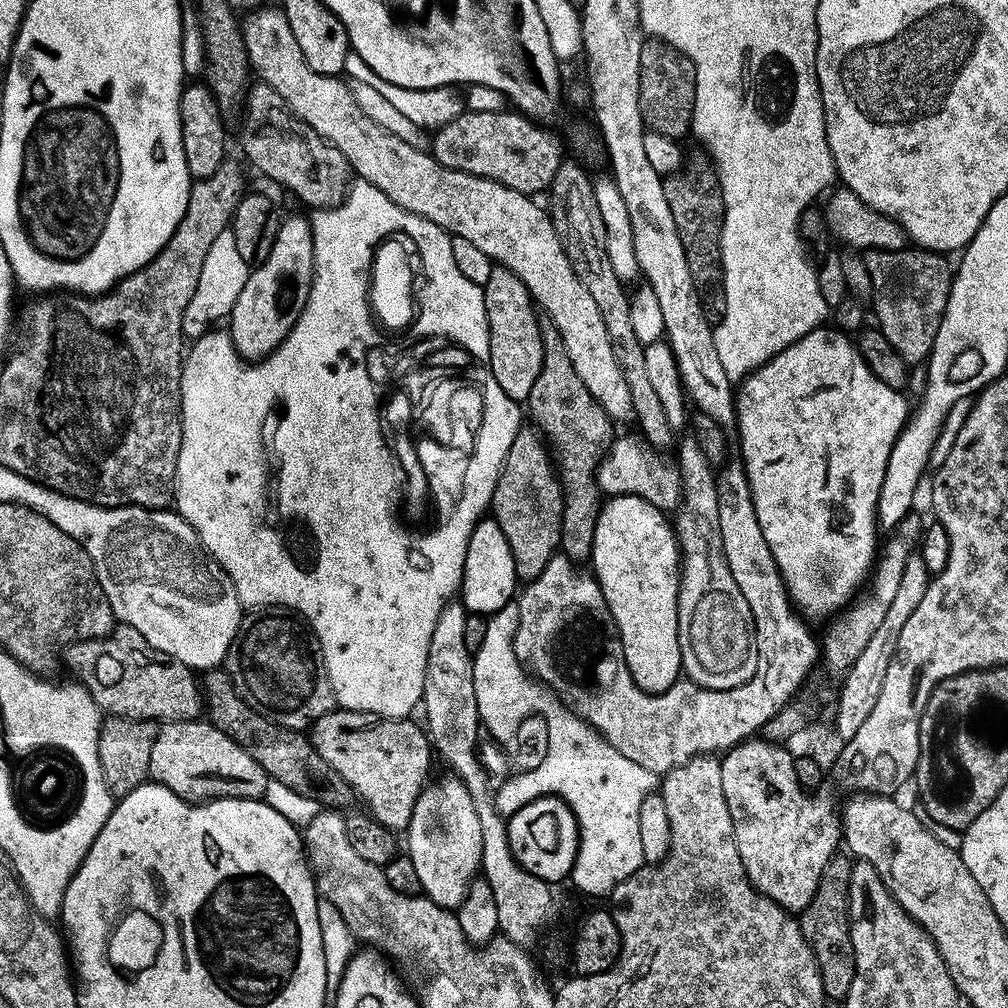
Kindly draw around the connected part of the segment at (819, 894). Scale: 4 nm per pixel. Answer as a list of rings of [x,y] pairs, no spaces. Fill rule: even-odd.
[[[837,854],[826,862],[826,870],[818,878],[814,898],[799,913],[800,929],[804,941],[812,946],[812,953],[822,978],[822,990],[829,1001],[842,1002],[850,994],[850,985],[854,983],[856,955],[852,945],[853,921],[848,920],[848,896],[852,892],[853,861],[847,855]]]

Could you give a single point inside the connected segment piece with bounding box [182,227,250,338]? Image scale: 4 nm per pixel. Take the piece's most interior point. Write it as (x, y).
(224, 273)

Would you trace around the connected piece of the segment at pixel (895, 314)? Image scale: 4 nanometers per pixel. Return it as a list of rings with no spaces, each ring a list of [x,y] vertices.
[[[915,246],[902,250],[872,250],[864,256],[870,270],[872,283],[871,307],[876,307],[875,323],[880,333],[902,354],[910,366],[923,365],[932,353],[934,338],[938,338],[938,326],[946,314],[946,302],[950,298],[953,265],[948,265],[943,255]]]

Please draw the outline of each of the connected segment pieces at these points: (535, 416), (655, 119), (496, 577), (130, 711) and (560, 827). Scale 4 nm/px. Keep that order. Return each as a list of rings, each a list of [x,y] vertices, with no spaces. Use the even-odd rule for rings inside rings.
[[[540,316],[540,333],[542,334],[542,370],[538,378],[534,378],[534,390],[530,390],[526,401],[526,412],[532,415],[531,423],[539,428],[545,441],[554,453],[554,463],[558,469],[560,483],[564,485],[564,509],[562,510],[562,530],[560,531],[559,551],[577,562],[588,562],[592,559],[594,546],[594,530],[596,520],[602,507],[602,493],[596,485],[596,467],[600,459],[612,446],[614,421],[606,414],[606,410],[596,401],[594,394],[586,388],[586,382],[574,370],[574,362],[566,352],[566,342],[562,342],[562,334],[554,326],[548,316]]]
[[[655,37],[645,39],[639,62],[639,108],[645,125],[675,140],[691,131],[696,105],[696,71],[690,58]]]
[[[481,518],[470,534],[470,542],[466,546],[466,562],[462,566],[462,578],[458,589],[459,603],[463,604],[469,613],[487,617],[493,612],[502,610],[502,606],[513,603],[518,592],[514,554],[510,554],[510,542],[506,542],[506,534],[502,534],[502,526],[491,518]]]
[[[117,623],[106,636],[97,636],[95,640],[77,640],[63,649],[62,664],[73,672],[75,679],[84,685],[84,689],[94,698],[101,713],[112,718],[123,718],[133,722],[144,720],[170,721],[195,720],[202,712],[202,688],[198,676],[193,669],[187,668],[182,662],[162,654],[134,626]]]
[[[559,796],[538,797],[507,817],[506,823],[510,850],[524,871],[549,882],[564,880],[569,875],[575,866],[579,830],[566,801]]]

